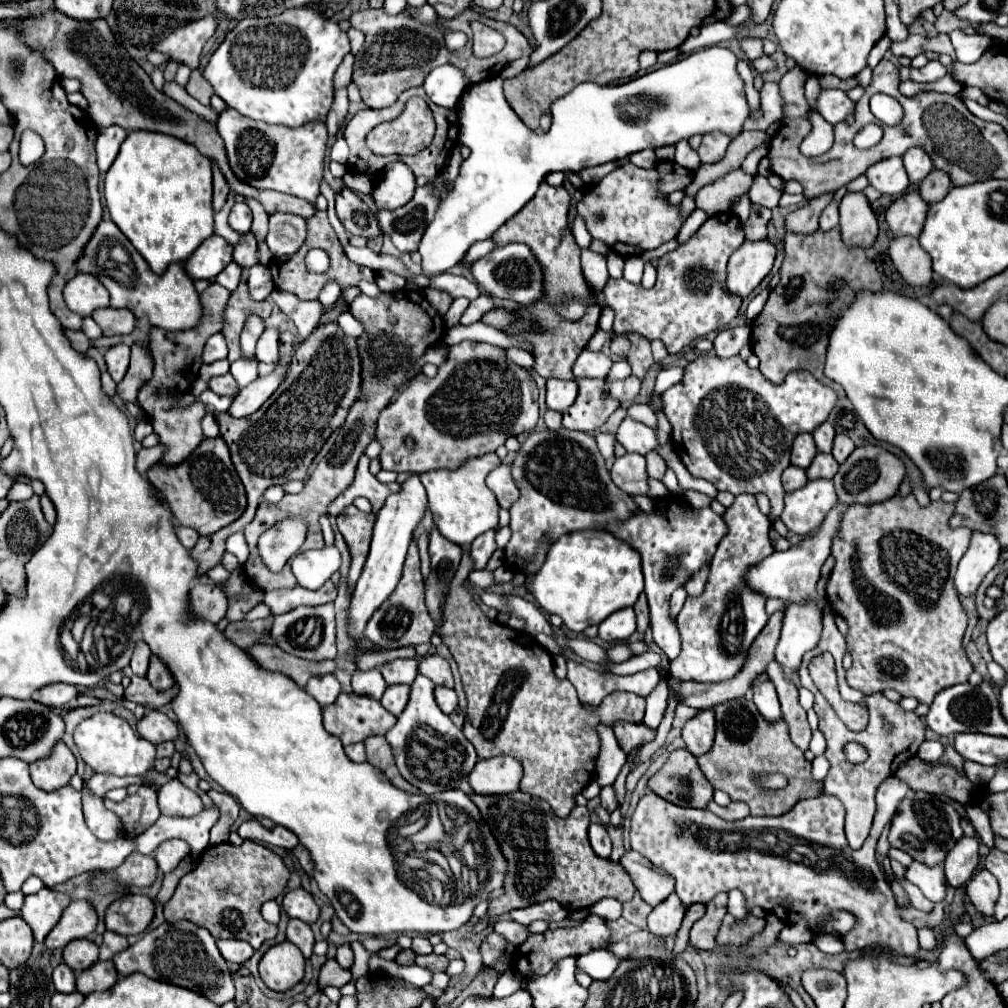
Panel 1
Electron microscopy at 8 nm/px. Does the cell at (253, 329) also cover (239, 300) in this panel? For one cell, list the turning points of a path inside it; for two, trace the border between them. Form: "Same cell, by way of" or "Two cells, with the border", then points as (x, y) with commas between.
Two cells, with the border (240, 358), (240, 334), (242, 333), (243, 327), (246, 325), (246, 322), (249, 320), (250, 316), (255, 315), (260, 317), (261, 320), (264, 320)

